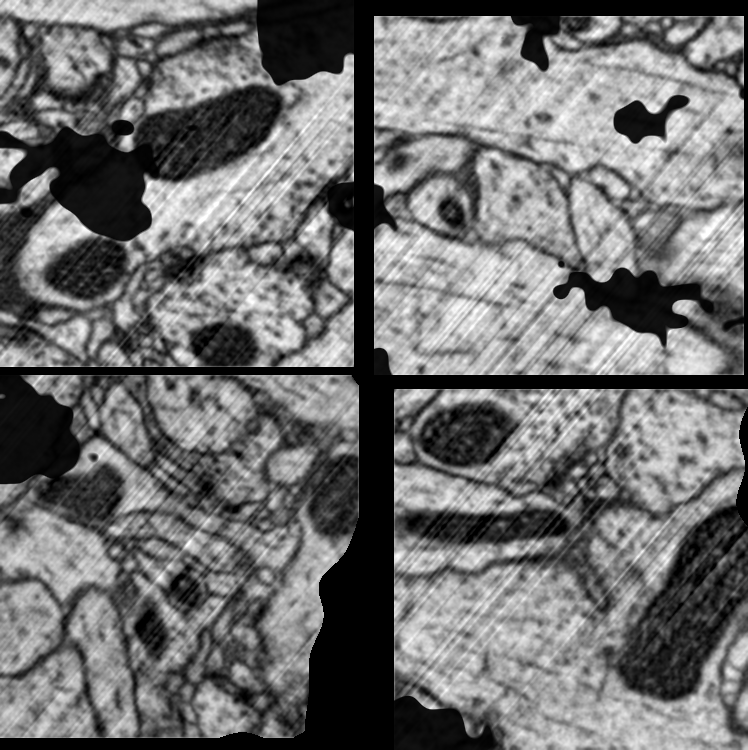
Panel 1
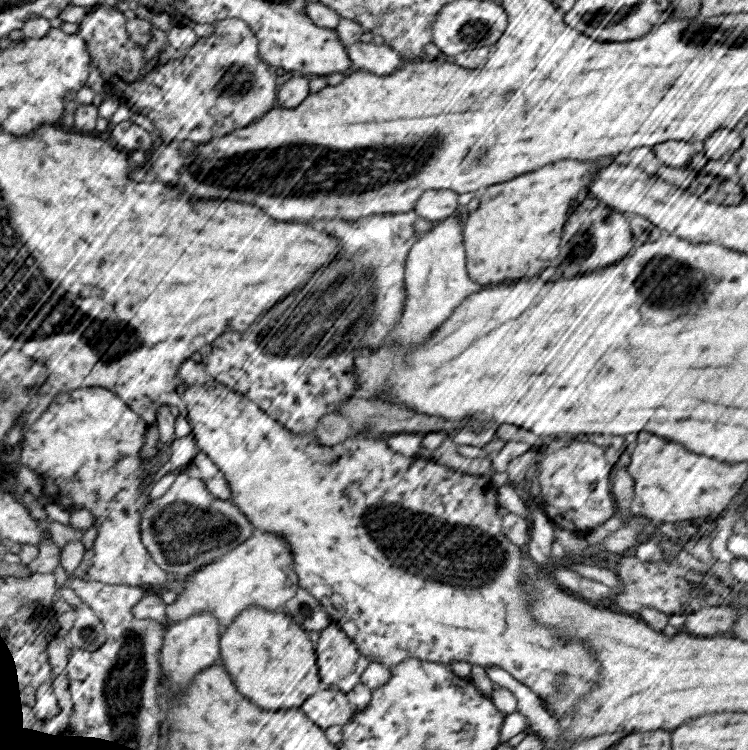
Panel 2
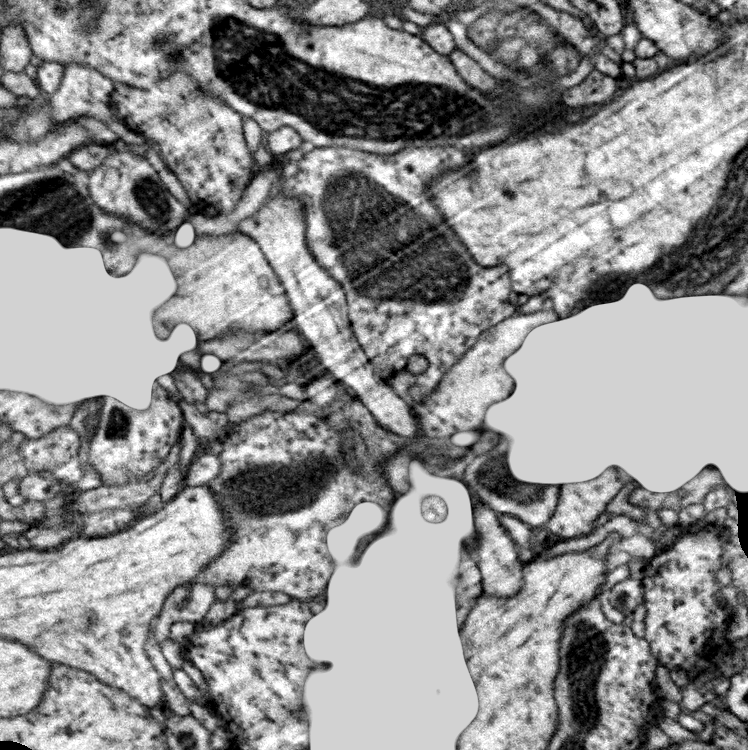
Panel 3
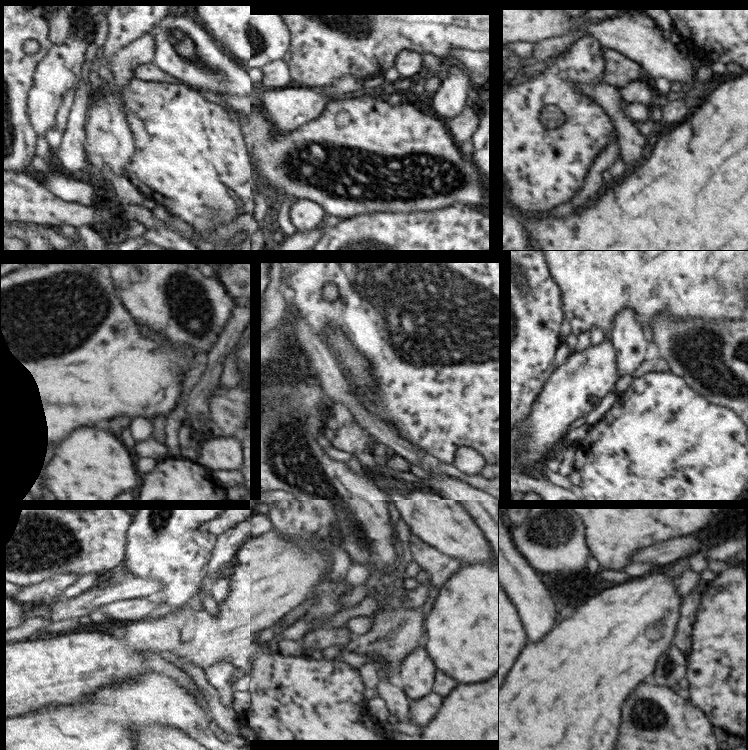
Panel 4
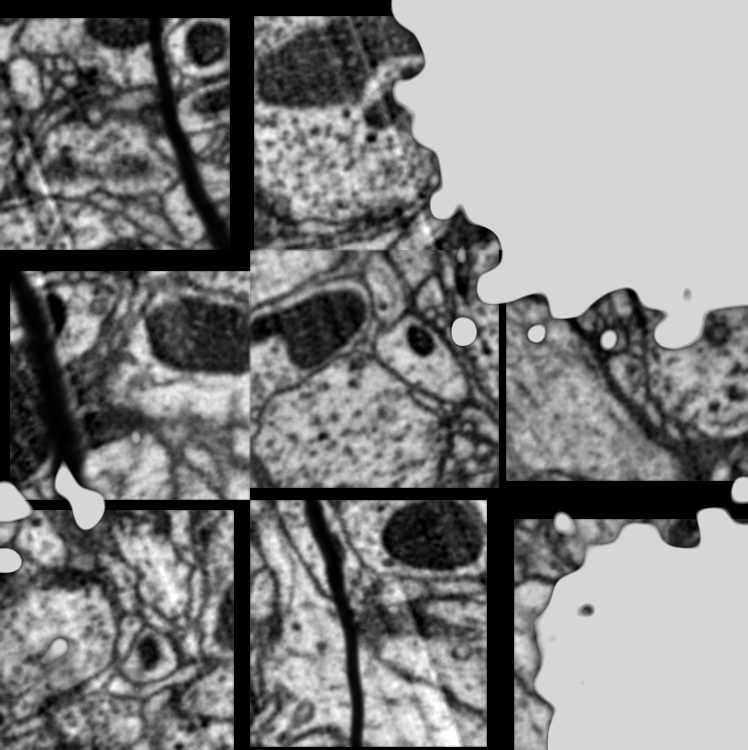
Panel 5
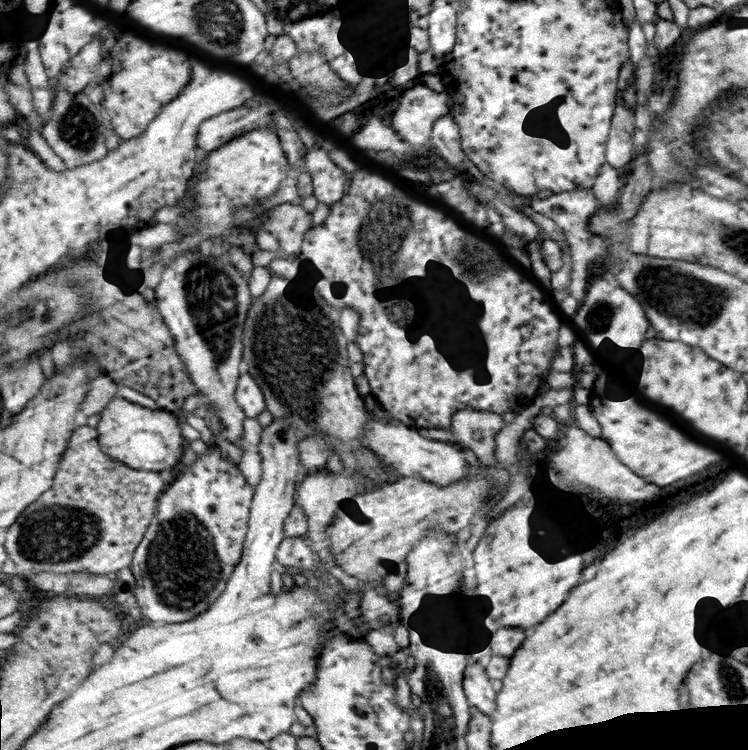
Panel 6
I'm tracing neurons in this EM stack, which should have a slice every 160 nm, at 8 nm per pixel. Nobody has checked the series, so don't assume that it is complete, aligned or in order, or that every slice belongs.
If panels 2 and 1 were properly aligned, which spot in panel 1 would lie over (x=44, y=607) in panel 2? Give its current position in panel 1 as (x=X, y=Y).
(x=238, y=565)

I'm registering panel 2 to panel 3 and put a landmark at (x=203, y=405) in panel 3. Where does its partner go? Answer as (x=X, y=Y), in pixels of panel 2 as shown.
(x=508, y=471)

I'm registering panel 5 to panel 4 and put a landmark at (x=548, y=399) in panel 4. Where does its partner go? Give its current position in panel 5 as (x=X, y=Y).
(x=470, y=384)

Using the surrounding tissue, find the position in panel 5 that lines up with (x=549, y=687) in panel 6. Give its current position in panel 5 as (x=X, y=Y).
(x=518, y=745)

